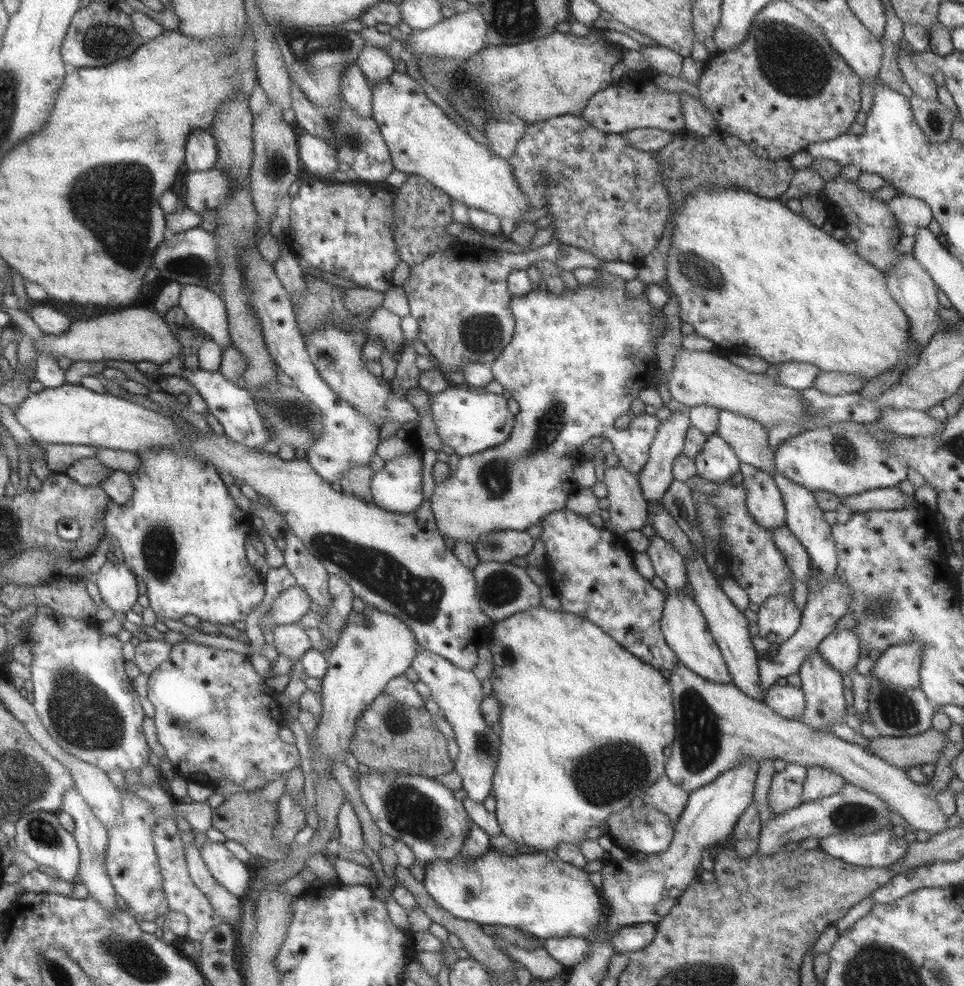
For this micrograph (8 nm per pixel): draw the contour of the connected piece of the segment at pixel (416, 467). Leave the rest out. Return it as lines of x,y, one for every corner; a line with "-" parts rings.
422,454
396,456
372,476
372,500
380,509
410,514
423,501

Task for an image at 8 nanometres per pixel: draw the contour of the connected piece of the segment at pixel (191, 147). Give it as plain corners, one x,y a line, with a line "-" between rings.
195,128
186,143
185,162
188,170
210,170
219,164
217,140
208,130

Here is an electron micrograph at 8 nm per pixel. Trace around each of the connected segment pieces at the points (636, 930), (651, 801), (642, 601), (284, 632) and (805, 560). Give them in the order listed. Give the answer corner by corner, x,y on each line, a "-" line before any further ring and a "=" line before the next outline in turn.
651,922
625,926
614,932
610,945
616,954
637,952
652,943
655,935
655,924
=
664,774
647,788
642,798
644,805
661,810
675,825
686,808
689,793
672,784
=
567,506
545,516
539,540
544,545
548,566
562,577
552,578
560,592
562,611
587,618
604,629
636,658
656,667
672,670
679,661
661,631
666,596
638,573
633,552
625,540
605,528
592,526
586,517
=
301,622
275,626
275,648
279,654
288,655
292,659
293,666
312,648
308,631
=
786,526
774,528
772,538
778,550
785,556
786,564
794,573
795,578
807,585
811,560
804,545
800,544
800,541

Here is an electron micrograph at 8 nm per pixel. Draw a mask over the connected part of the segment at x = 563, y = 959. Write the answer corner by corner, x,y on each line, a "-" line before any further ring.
582,936
550,938
546,940
544,949
552,958
567,968
576,967
590,953
588,940
582,938

